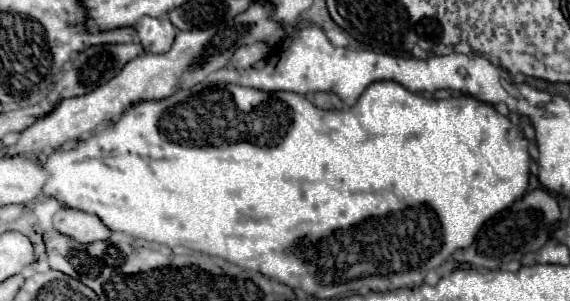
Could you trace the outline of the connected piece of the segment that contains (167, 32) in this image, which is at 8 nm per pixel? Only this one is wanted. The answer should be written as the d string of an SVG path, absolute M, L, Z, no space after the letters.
M144 16L136 22L136 32L140 38L140 44L144 46L144 50L148 54L162 54L168 52L168 48L174 42L176 36L176 28L172 26L172 22L162 16L162 18L152 18L152 16Z

